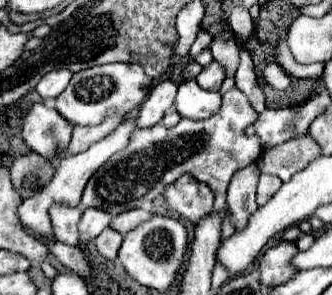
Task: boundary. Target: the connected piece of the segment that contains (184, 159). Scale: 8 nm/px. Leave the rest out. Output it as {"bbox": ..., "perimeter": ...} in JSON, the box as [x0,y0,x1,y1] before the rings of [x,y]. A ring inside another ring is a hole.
{"bbox":[81,88,261,242],"perimeter":[[[231,88],[223,94],[221,110],[207,120],[187,120],[183,118],[177,126],[165,128],[163,124],[157,124],[153,128],[137,128],[131,136],[131,142],[125,150],[117,152],[103,164],[87,182],[81,206],[83,208],[103,208],[111,214],[121,214],[125,210],[147,206],[151,200],[155,200],[159,194],[163,194],[165,186],[173,184],[179,176],[191,174],[199,182],[205,182],[213,194],[215,194],[215,206],[213,212],[221,214],[221,242],[235,232],[233,224],[229,222],[229,210],[227,210],[227,186],[233,178],[233,174],[241,168],[247,168],[249,164],[257,162],[261,156],[261,144],[259,136],[249,134],[247,130],[255,124],[255,118],[259,114],[251,108],[247,96]],[[179,168],[205,168],[205,172],[181,172]]]}

